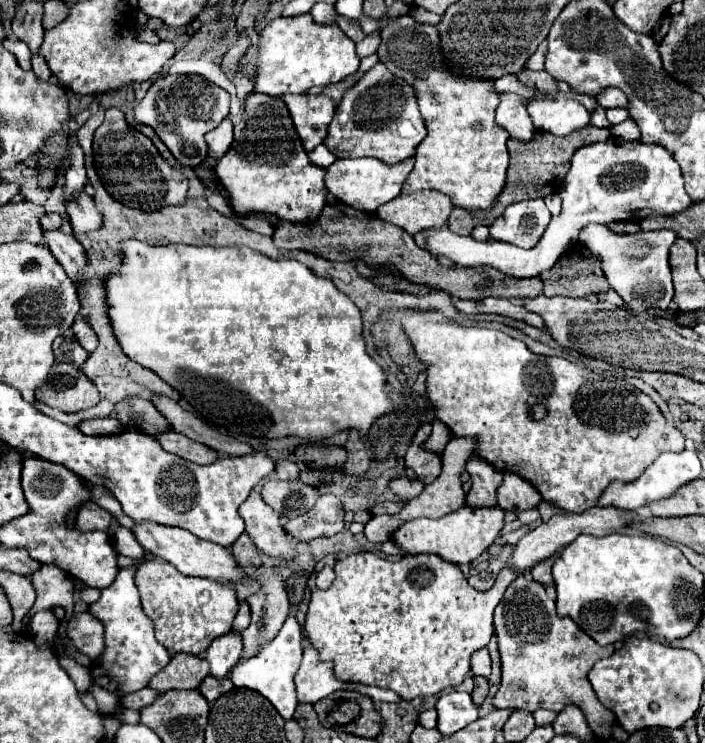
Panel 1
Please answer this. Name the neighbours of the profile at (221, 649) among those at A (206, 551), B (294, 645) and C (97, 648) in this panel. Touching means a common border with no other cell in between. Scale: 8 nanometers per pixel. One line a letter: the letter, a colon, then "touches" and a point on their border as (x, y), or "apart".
A: apart
B: touches (235, 663)
C: apart

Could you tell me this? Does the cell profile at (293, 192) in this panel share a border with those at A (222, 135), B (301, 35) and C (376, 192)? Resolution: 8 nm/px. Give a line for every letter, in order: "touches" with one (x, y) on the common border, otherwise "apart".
A: touches (232, 139)
B: touches (265, 94)
C: touches (320, 166)

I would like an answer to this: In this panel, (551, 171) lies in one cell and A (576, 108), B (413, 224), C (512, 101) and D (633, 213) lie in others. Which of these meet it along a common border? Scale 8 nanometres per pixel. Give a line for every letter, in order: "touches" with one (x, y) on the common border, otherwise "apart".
A: touches (561, 135)
B: touches (449, 215)
C: touches (523, 141)
D: touches (573, 155)

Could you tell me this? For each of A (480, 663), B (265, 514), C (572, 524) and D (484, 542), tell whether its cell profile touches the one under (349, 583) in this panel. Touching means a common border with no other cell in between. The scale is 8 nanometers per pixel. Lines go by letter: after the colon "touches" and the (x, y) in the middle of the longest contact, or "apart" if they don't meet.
A: touches (471, 657)
B: apart
C: touches (512, 569)
D: touches (433, 554)

